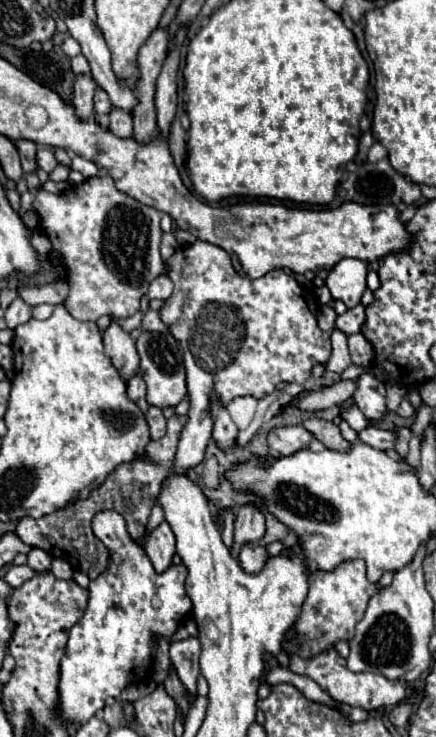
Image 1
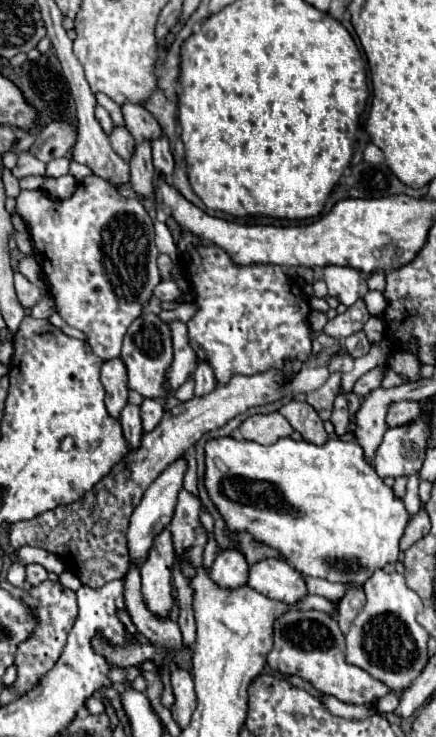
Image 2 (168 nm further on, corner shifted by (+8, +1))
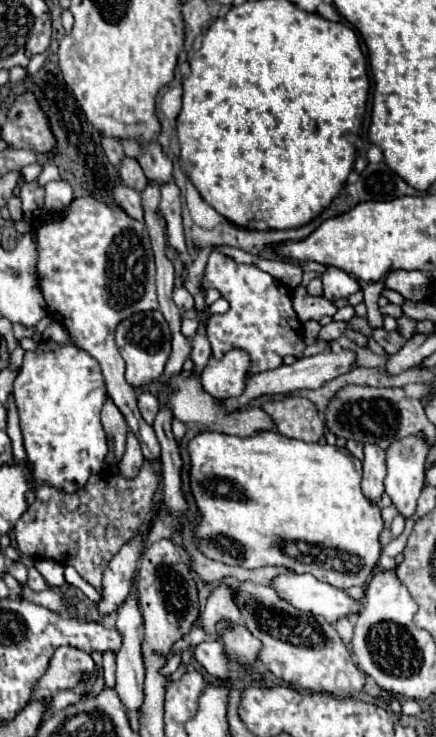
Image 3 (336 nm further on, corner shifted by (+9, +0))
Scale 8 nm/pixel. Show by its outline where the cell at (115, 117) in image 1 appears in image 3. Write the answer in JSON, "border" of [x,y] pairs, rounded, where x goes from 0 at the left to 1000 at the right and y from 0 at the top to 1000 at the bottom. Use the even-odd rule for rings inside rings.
{"border":[[[287,214],[282,217],[273,239],[278,239],[287,252],[296,252],[296,255],[305,255],[314,261],[323,261],[323,255],[333,255],[333,250],[337,250],[337,242],[333,242],[319,220],[305,217],[305,214]]]}

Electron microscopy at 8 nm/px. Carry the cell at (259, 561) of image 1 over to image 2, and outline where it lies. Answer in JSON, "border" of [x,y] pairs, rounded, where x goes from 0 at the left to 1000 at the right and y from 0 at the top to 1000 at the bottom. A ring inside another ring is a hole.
{"border":[[[615,756],[578,764],[569,772],[569,794],[619,813],[651,818],[679,818],[702,807],[702,791],[693,780],[651,758]]]}

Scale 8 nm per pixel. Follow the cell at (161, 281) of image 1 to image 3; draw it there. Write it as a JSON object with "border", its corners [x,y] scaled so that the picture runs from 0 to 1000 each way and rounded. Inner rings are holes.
{"border":[[[401,391],[397,407],[401,407],[401,412],[406,412],[406,418],[411,418],[415,423],[447,418],[447,407],[443,407],[443,402],[438,402],[424,391]]]}

